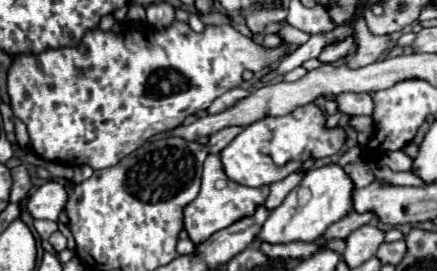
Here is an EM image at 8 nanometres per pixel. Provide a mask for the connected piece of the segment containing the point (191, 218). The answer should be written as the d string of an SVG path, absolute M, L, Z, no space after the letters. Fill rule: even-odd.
M210 154L206 158L206 164L203 165L202 172L202 188L200 188L200 194L196 196L194 202L190 202L186 208L184 208L184 230L188 232L190 240L194 244L202 244L206 242L212 234L216 234L218 230L224 230L228 226L232 226L234 222L242 220L242 218L248 218L256 212L258 206L264 206L266 202L266 196L268 196L268 188L266 186L260 186L260 188L248 188L248 186L242 186L238 182L232 182L228 180L224 188L216 188L216 182L218 180L224 180L224 168L222 168L222 162L220 162L220 156L218 154Z

